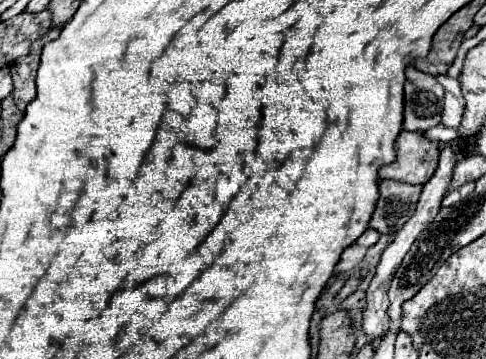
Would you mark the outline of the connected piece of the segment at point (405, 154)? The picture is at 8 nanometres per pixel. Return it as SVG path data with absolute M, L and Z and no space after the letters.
M401 131L395 141L395 161L379 169L379 179L397 179L423 185L431 179L439 161L439 143L423 139L421 133Z

